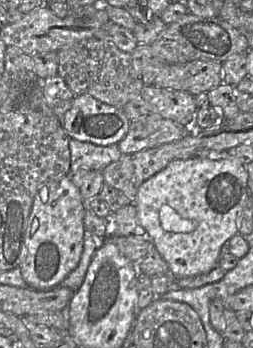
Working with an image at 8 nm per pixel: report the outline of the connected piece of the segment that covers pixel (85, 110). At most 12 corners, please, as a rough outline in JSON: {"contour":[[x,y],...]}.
{"contour":[[76,96],[59,120],[70,138],[118,144],[131,122],[123,109]]}

